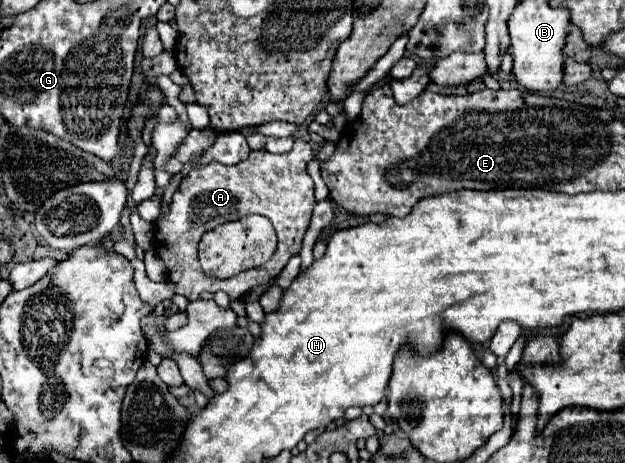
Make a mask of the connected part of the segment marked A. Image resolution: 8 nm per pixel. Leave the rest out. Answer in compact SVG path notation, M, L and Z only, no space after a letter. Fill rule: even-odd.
M295 138L295 146L287 154L271 154L267 150L257 150L235 166L211 162L201 170L191 170L175 190L167 218L155 220L157 254L165 262L169 270L169 280L175 282L177 294L183 294L189 300L197 300L203 290L223 290L231 300L241 300L255 286L271 284L279 276L283 266L289 262L289 258L299 254L301 240L309 228L311 214L315 208L315 186L313 178L307 172L307 164L313 158L315 154L311 144L301 138ZM249 214L261 214L269 218L277 232L279 242L271 260L267 260L259 268L251 268L225 280L207 276L201 270L197 258L197 244L201 240L201 234L219 224L239 220Z

